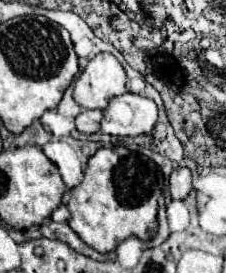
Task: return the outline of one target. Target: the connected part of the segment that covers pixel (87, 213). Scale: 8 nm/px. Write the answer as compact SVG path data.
M125 146L99 148L89 158L83 182L71 190L71 200L67 204L71 212L69 226L81 236L85 244L95 248L97 252L111 252L117 248L119 242L123 242L129 236L139 236L141 240L149 240L157 232L157 200L161 196L161 190L163 190L163 172L151 158L139 152L131 152Z

